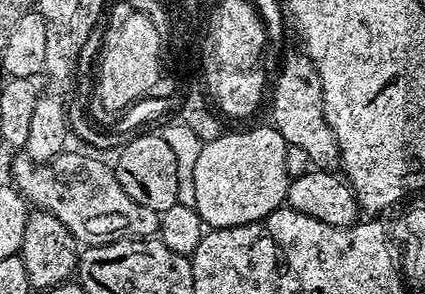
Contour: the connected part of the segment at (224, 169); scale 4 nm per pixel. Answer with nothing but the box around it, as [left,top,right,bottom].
[195,125,291,228]

